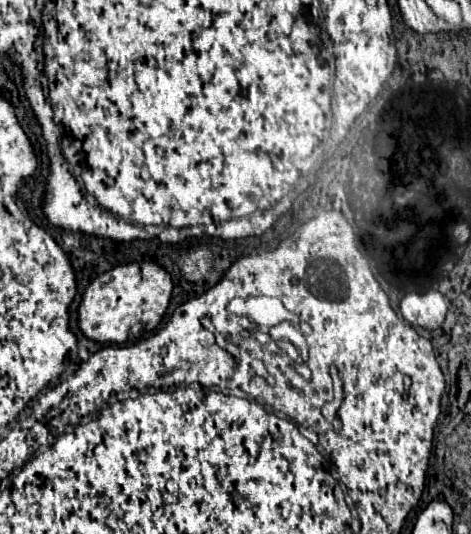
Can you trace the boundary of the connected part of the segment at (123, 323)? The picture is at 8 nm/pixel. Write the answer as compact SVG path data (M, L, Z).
M140 261L118 265L112 271L96 277L82 295L82 303L78 307L80 329L92 341L100 343L128 343L132 339L132 325L142 321L150 331L154 331L172 299L174 283L172 275L154 261Z

